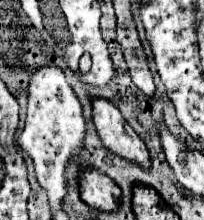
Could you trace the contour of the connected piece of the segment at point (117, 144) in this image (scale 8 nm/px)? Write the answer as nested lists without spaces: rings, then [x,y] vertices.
[[[96,99],[92,105],[92,119],[104,147],[126,161],[138,163],[142,169],[150,169],[152,161],[144,141],[136,137],[136,131],[124,121],[120,111],[106,99]]]

